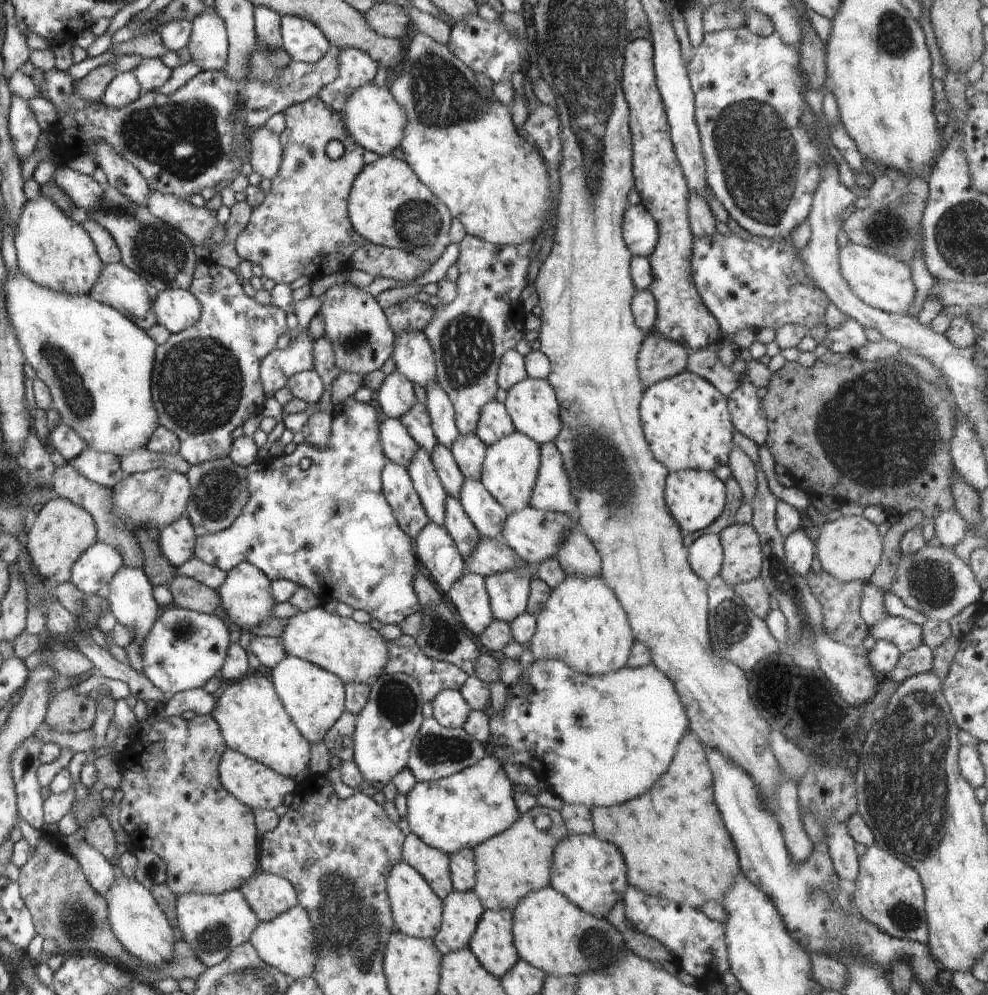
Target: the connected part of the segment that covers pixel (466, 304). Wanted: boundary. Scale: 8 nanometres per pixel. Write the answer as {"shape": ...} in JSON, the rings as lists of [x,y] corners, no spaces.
{"shape":[[[464,236],[458,242],[458,292],[450,304],[441,304],[434,309],[432,320],[423,330],[434,352],[436,381],[452,402],[455,423],[462,436],[476,432],[482,406],[495,399],[501,356],[515,349],[516,344],[525,338],[527,312],[520,296],[528,284],[526,278],[533,243],[526,240],[518,246],[500,246]]]}

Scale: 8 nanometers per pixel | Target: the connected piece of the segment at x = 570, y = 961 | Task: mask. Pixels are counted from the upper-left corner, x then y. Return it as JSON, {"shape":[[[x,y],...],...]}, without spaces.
{"shape":[[[551,886],[542,888],[538,892],[530,892],[526,898],[522,898],[512,909],[514,946],[519,958],[532,964],[534,968],[543,970],[548,976],[577,976],[581,977],[590,972],[608,970],[618,960],[626,956],[624,937],[621,932],[610,924],[604,917],[595,917],[574,906],[570,900],[556,892]]]}

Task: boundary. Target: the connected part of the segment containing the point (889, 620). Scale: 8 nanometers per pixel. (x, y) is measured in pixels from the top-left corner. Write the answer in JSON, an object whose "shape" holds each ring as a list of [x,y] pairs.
{"shape":[[[886,616],[874,628],[869,628],[869,633],[876,640],[887,640],[895,644],[901,654],[922,644],[922,626],[904,618]]]}

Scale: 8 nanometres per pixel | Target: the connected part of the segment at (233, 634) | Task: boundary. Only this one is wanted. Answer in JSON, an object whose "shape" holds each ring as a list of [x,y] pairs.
{"shape":[[[180,575],[173,578],[169,588],[173,596],[173,605],[196,612],[218,615],[222,622],[226,622],[231,642],[238,644],[241,630],[228,618],[226,610],[222,608],[218,592],[200,584],[197,580]]]}

